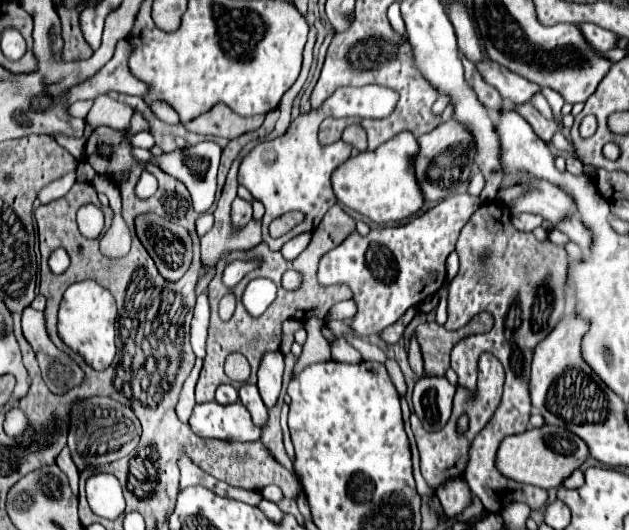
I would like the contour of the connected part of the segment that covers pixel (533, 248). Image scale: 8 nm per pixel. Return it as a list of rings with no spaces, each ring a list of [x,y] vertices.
[[[485,203],[479,207],[477,213],[473,213],[473,217],[461,229],[455,251],[459,253],[461,267],[459,267],[459,273],[449,283],[449,319],[445,323],[445,329],[459,329],[481,311],[491,313],[495,323],[493,323],[493,329],[489,333],[467,337],[453,347],[451,369],[457,373],[457,379],[459,379],[457,383],[461,387],[465,387],[467,391],[477,391],[477,359],[481,353],[485,353],[485,351],[493,353],[505,369],[505,387],[503,387],[501,403],[495,409],[489,423],[477,433],[477,437],[473,439],[473,443],[469,447],[469,461],[467,461],[467,467],[463,471],[463,481],[469,485],[473,495],[477,495],[481,499],[481,503],[485,505],[485,509],[489,513],[499,513],[507,501],[523,501],[531,509],[543,509],[547,503],[547,493],[543,489],[531,487],[531,485],[521,485],[521,483],[503,479],[501,475],[497,475],[497,471],[495,471],[495,447],[499,447],[499,443],[505,435],[517,435],[517,433],[525,431],[529,425],[531,399],[529,399],[527,383],[529,383],[529,371],[531,371],[531,355],[533,355],[535,345],[539,341],[543,341],[543,337],[547,337],[547,333],[551,333],[553,327],[563,317],[567,253],[563,247],[553,245],[551,241],[545,241],[545,243],[537,241],[533,233],[517,231],[511,225],[509,211],[499,203]]]

